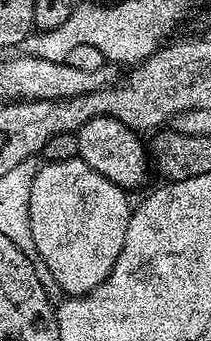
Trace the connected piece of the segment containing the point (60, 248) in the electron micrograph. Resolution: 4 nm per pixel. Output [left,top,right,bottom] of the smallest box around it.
[25,157,133,297]

